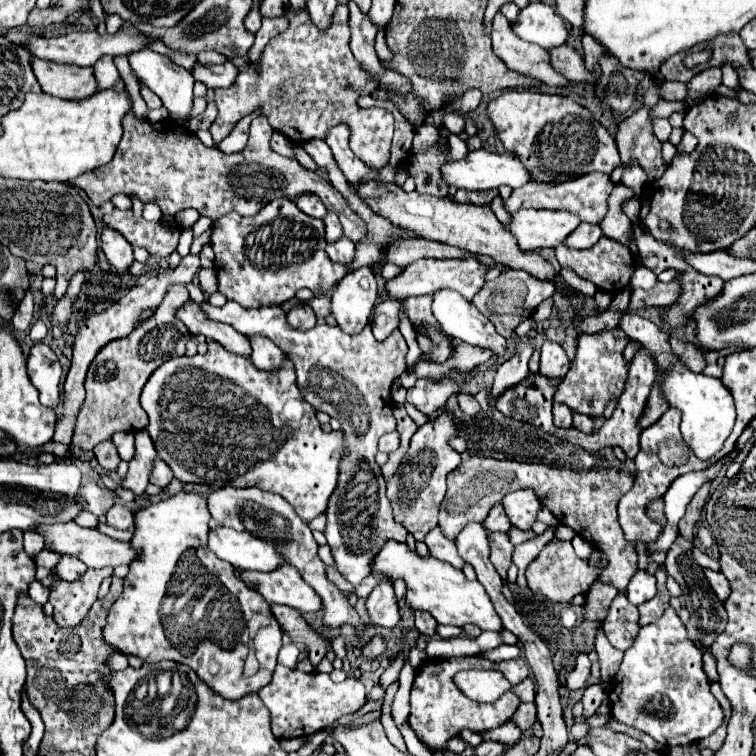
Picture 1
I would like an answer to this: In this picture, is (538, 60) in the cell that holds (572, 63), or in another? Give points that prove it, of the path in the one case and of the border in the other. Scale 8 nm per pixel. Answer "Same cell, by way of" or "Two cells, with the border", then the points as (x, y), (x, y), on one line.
Two cells, with the border (547, 49), (550, 57), (550, 64), (554, 67), (554, 70), (562, 74), (562, 76), (566, 77), (569, 81)

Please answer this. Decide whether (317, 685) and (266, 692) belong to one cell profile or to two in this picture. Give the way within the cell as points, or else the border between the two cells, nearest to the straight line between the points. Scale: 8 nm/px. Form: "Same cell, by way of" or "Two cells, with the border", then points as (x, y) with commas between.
Same cell, by way of (319, 693), (274, 702)

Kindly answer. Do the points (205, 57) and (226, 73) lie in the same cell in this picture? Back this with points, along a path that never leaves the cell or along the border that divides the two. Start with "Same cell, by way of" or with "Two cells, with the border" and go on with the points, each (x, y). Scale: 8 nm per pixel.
Two cells, with the border (197, 63), (201, 64), (202, 66), (220, 65), (224, 64), (224, 62), (226, 62), (227, 59)

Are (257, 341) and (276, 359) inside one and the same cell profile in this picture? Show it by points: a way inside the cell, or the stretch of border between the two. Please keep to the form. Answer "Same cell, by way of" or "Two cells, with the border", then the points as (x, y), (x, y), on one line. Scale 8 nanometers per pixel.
Same cell, by way of (276, 356)

